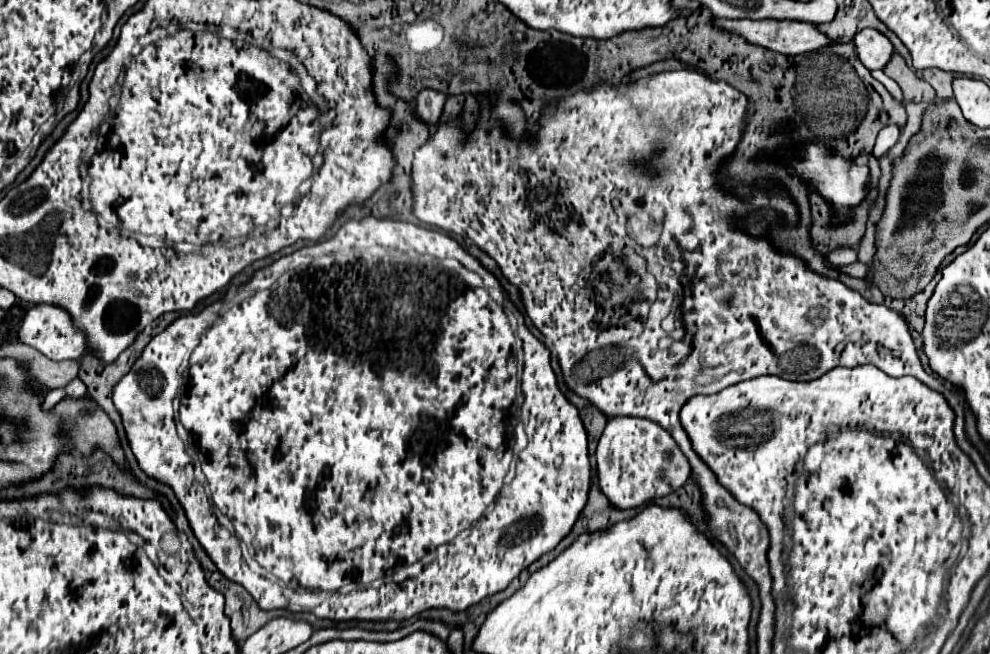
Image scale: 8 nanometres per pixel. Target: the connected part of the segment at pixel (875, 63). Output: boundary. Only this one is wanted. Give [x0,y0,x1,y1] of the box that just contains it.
[854,30,894,70]

